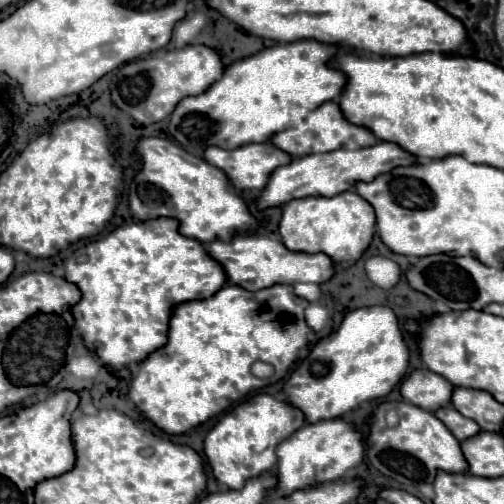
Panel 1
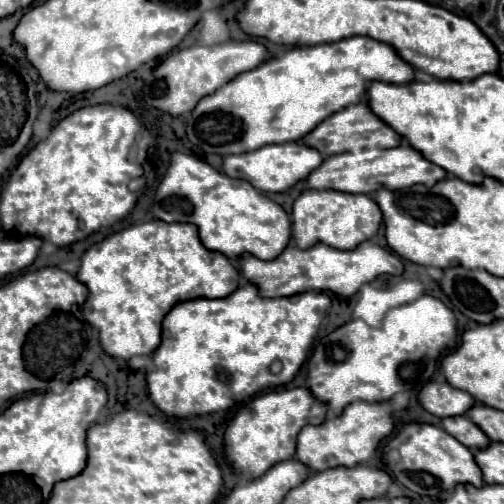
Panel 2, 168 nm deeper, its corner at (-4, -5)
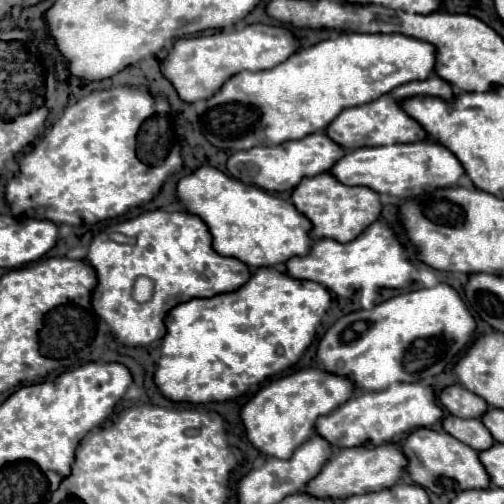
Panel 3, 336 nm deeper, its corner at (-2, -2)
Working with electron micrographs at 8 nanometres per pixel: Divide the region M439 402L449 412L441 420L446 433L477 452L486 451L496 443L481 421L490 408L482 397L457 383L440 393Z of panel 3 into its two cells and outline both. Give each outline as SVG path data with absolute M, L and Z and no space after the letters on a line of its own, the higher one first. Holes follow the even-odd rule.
M460 383L445 388L439 395L439 402L449 414L464 419L481 418L490 408L487 401Z
M455 415L442 418L442 429L455 439L469 445L477 452L486 451L494 443L489 429L483 425L481 418L464 419Z

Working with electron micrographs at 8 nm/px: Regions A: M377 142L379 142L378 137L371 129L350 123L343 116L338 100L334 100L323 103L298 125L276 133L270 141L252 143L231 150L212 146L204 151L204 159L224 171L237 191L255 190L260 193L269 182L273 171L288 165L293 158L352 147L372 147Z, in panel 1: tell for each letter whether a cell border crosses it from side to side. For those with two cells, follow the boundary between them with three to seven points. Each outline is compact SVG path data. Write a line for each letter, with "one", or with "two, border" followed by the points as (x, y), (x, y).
A: two, border (269, 141), (282, 149), (294, 157)

